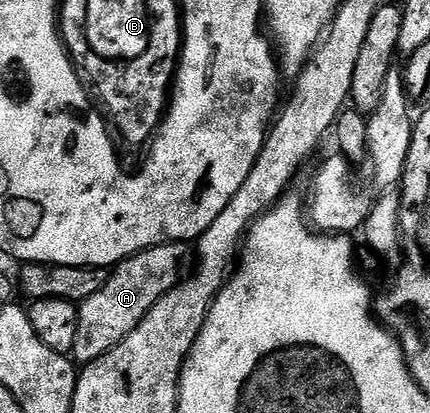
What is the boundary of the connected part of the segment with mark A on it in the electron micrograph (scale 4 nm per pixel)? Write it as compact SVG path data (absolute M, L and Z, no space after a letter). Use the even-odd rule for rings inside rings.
M166 242L164 246L152 246L141 254L131 256L126 262L120 262L112 267L111 273L106 277L103 288L95 292L88 300L80 303L77 315L79 316L79 329L76 333L75 348L72 359L77 364L88 364L99 360L107 352L111 352L155 308L155 304L171 288L182 281L181 269L191 262L191 246L188 242Z

